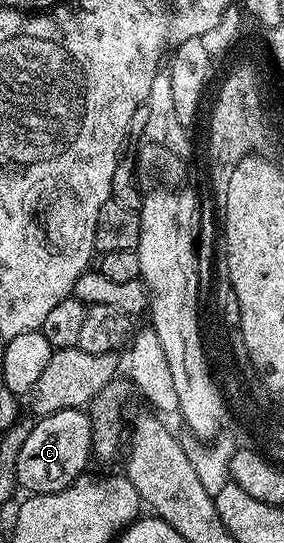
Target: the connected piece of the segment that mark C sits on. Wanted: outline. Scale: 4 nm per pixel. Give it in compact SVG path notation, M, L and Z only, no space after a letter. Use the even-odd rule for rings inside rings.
M63 409L59 413L40 416L34 422L27 441L23 441L23 449L17 454L17 481L26 492L34 495L46 495L62 491L72 485L80 475L86 474L85 467L93 455L93 420L84 410Z

